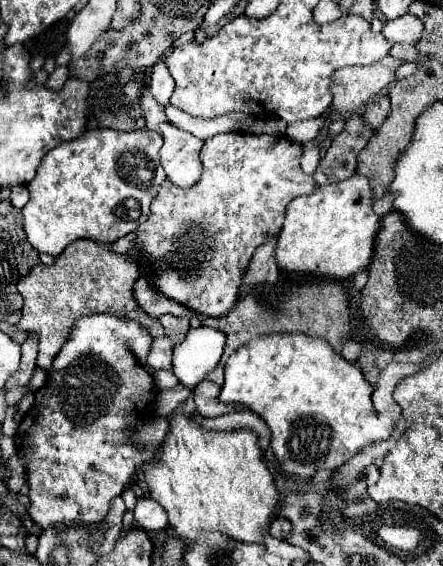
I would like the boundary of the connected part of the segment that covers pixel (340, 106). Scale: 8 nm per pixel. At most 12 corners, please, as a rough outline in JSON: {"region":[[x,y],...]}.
{"region":[[403,59],[343,67],[331,77],[333,111],[349,115],[395,81]]}

